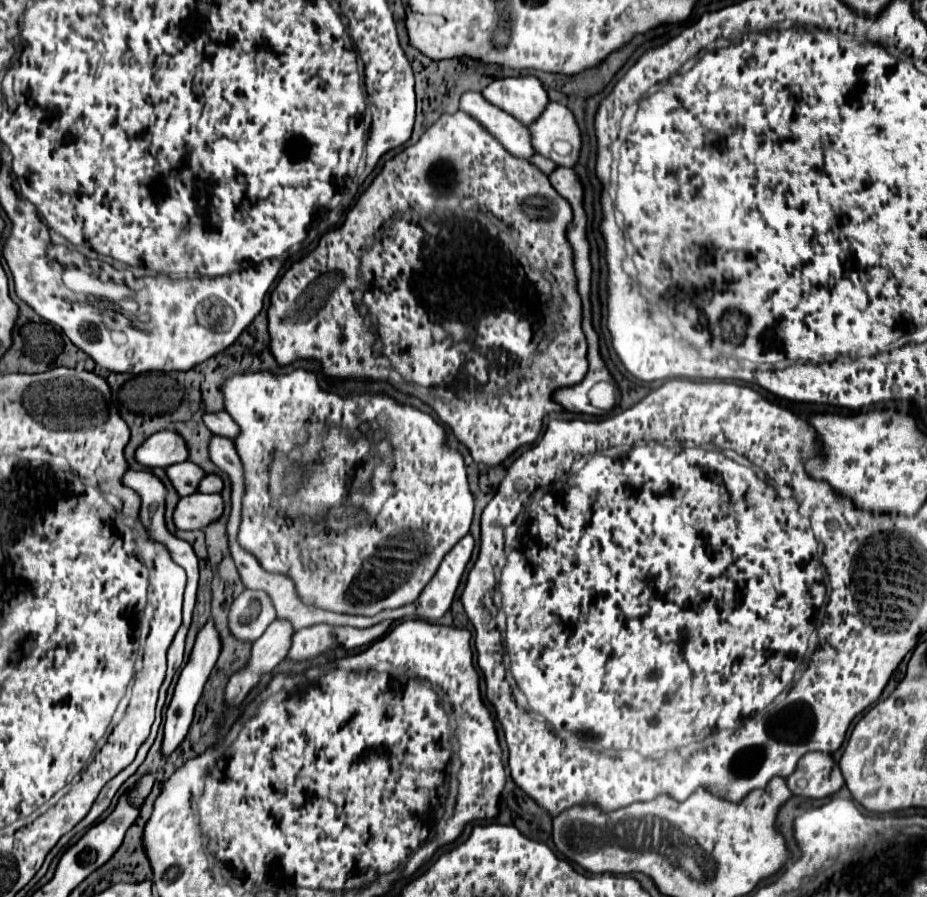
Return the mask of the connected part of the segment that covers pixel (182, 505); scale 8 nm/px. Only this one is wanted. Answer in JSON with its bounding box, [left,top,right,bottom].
[174,493,224,531]

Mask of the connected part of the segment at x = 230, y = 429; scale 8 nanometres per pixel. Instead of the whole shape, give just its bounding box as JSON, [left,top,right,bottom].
[204,411,240,441]

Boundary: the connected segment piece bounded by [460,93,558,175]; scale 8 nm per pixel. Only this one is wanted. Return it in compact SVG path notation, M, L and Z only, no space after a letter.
M466 93L460 99L460 109L478 119L514 157L522 157L538 165L538 169L546 175L558 167L554 161L546 159L544 155L536 155L530 143L530 129L522 125L518 119L508 115L506 111L488 103L482 93Z

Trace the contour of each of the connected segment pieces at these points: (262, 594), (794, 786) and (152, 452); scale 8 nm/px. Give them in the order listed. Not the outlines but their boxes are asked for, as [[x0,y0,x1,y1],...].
[[230,589,276,641],[788,753,844,799],[136,431,188,467]]

